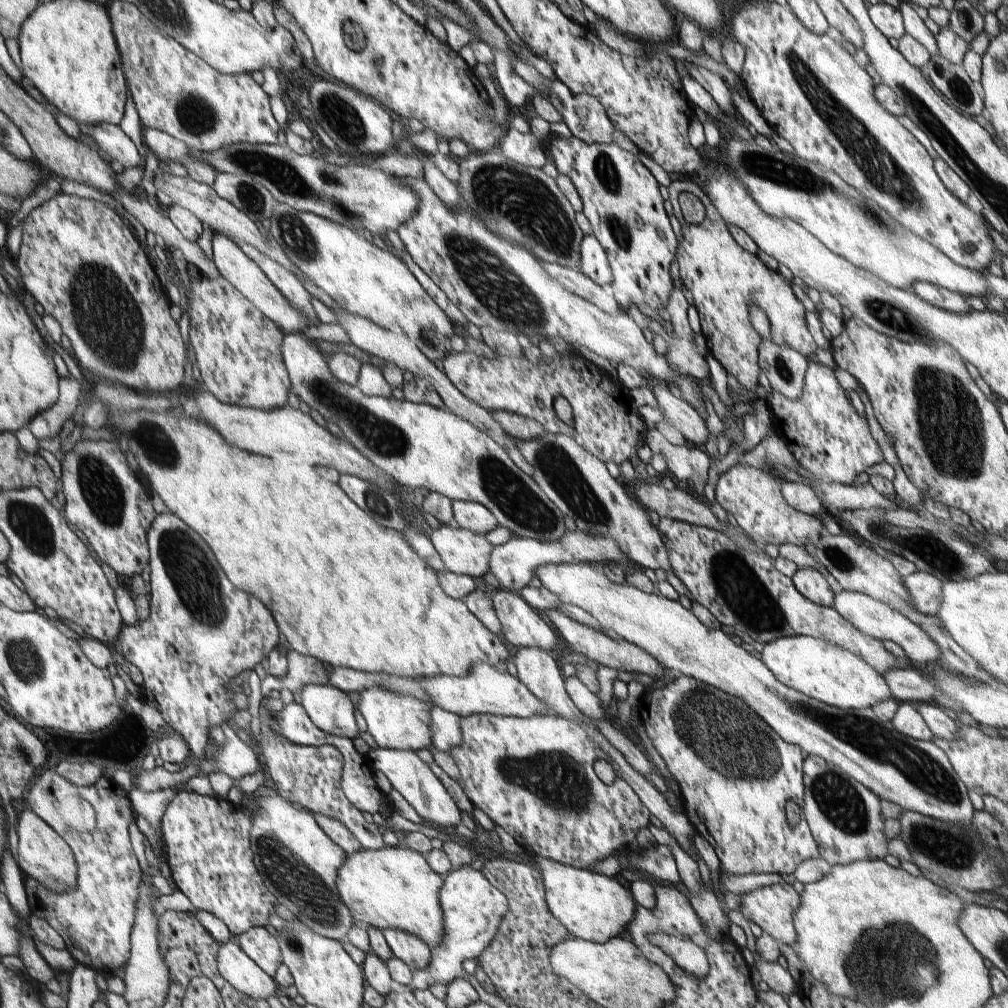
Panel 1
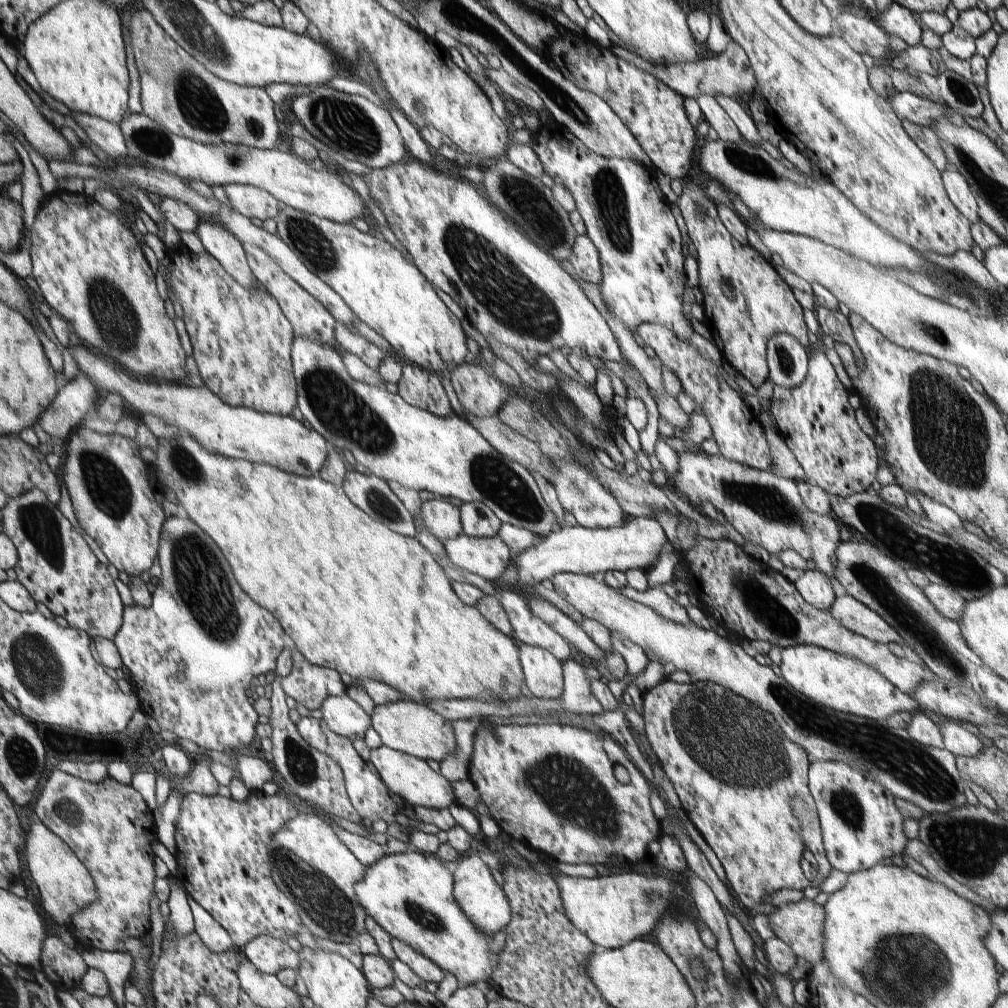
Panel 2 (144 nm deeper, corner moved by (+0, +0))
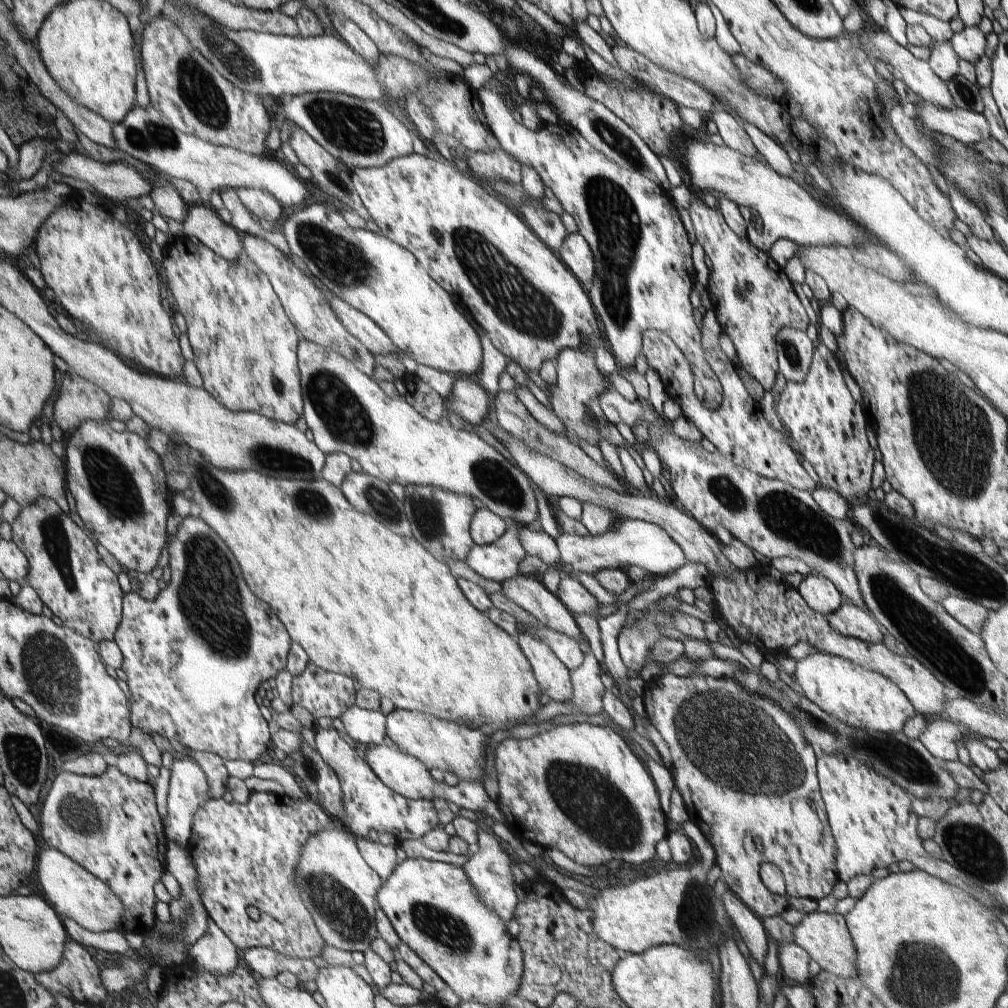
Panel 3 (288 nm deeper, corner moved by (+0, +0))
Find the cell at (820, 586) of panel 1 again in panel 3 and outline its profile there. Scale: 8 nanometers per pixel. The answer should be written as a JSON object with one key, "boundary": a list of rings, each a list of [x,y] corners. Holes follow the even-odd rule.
{"boundary":[[[811,572],[809,576],[805,576],[799,582],[797,592],[799,592],[801,600],[811,610],[815,610],[819,614],[825,614],[825,616],[829,616],[831,612],[835,612],[839,608],[839,604],[841,604],[841,596],[833,588],[833,584],[827,578],[817,576],[815,572]]]}

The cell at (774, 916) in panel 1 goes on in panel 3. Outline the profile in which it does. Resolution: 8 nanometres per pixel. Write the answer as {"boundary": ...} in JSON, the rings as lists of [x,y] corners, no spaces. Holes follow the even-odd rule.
{"boundary":[[[809,912],[809,914],[801,914],[801,920],[797,924],[791,926],[791,944],[799,946],[809,960],[813,960],[819,970],[823,972],[831,972],[833,976],[851,976],[855,974],[855,968],[851,968],[851,960],[853,960],[853,948],[851,948],[851,940],[847,936],[845,930],[845,922],[843,916],[839,914],[831,914],[831,912]]]}

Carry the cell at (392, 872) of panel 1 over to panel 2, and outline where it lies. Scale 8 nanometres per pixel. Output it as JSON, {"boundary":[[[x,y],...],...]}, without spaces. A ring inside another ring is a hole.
{"boundary":[[[415,848],[401,854],[385,852],[373,864],[363,866],[363,876],[351,884],[355,902],[389,938],[409,944],[443,972],[453,972],[459,984],[483,986],[483,980],[491,984],[495,956],[487,952],[485,936],[459,912],[451,888],[451,868],[443,866],[437,856],[419,854]]]}

